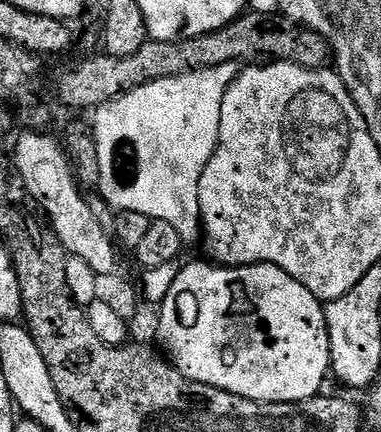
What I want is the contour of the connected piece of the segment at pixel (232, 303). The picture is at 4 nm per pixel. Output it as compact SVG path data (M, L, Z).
M203 260L192 261L188 266L185 264L176 280L176 289L179 292L192 293L192 305L196 308L196 318L193 319L192 325L184 325L184 321L180 317L164 317L160 321L160 327L168 337L167 360L175 365L179 373L186 375L186 379L222 391L230 391L234 395L242 395L246 399L265 401L266 403L294 403L317 396L322 383L329 380L332 367L328 324L324 318L325 306L322 302L313 293L306 291L306 287L302 287L302 283L298 283L298 279L286 275L286 271L282 271L282 267L277 265L217 265L211 260Z

